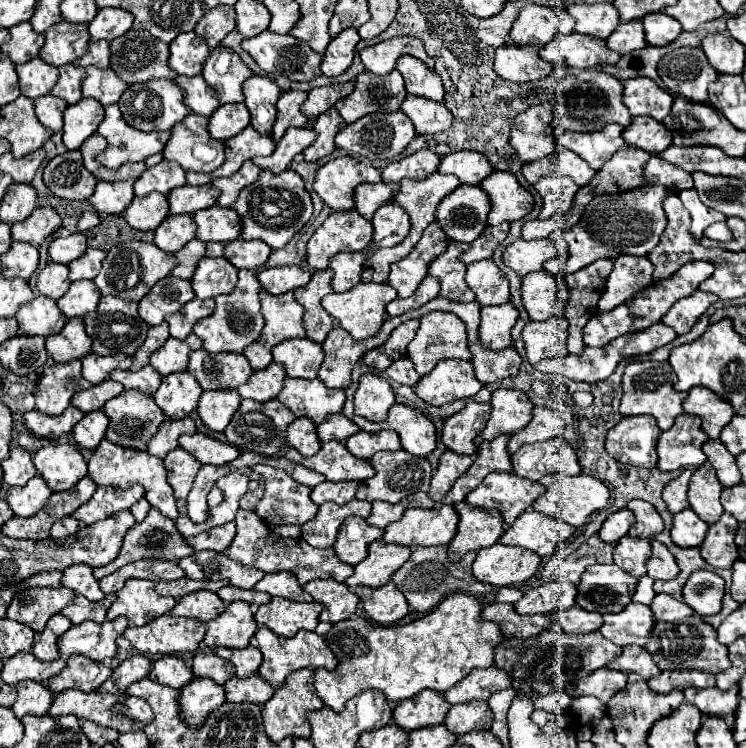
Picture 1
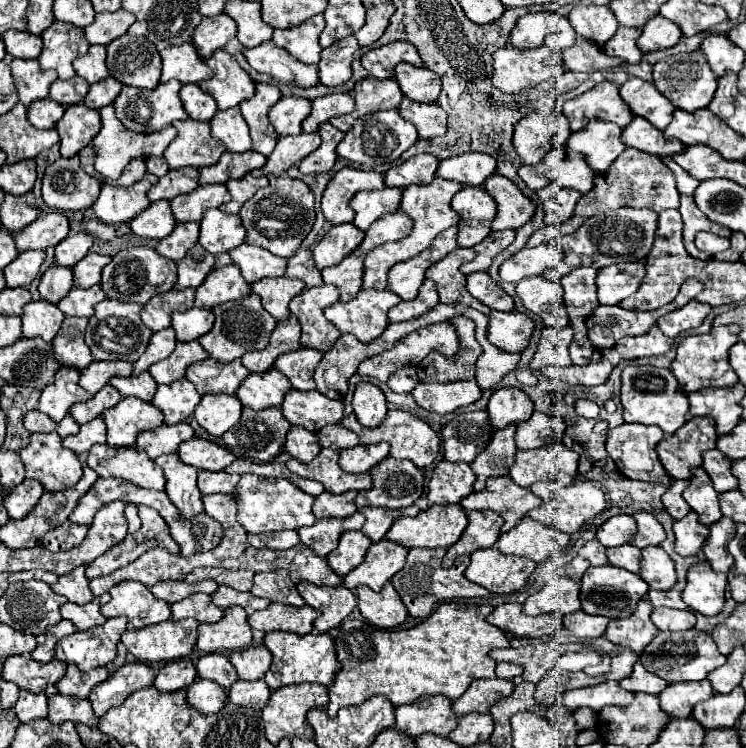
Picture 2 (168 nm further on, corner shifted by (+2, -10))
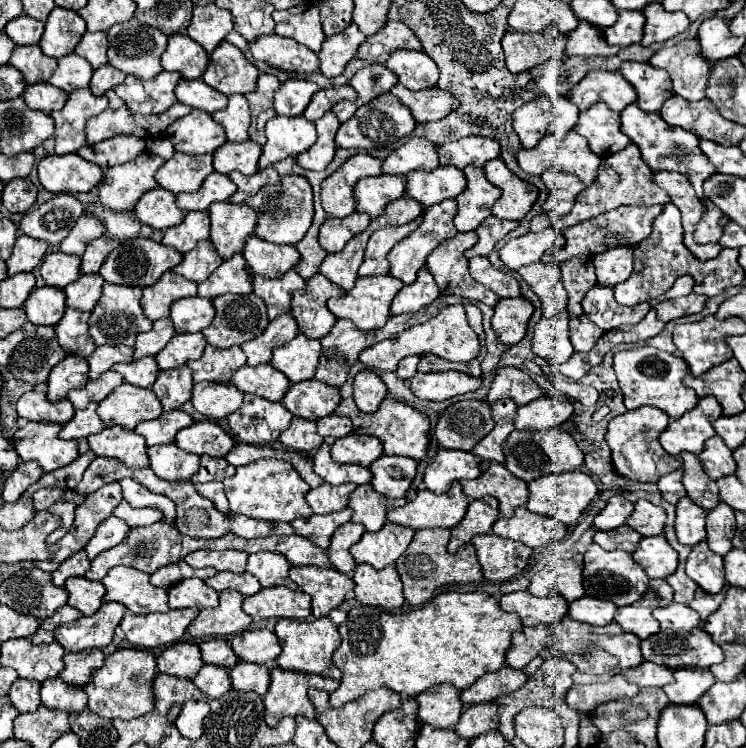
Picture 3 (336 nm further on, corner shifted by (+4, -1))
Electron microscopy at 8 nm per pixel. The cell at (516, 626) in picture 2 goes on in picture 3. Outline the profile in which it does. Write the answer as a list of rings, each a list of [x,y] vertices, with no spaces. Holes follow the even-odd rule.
[[[512,592],[500,598],[500,606],[504,612],[514,612],[520,616],[522,624],[554,624],[566,616],[568,604],[560,594],[552,594],[548,598],[536,598],[526,592]]]

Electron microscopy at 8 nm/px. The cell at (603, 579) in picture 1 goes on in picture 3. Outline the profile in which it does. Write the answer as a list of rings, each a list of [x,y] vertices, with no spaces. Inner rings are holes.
[[[592,544],[588,554],[584,556],[584,590],[592,598],[610,600],[616,606],[628,606],[640,600],[642,594],[648,590],[648,576],[628,552],[622,550],[606,552],[598,544]]]

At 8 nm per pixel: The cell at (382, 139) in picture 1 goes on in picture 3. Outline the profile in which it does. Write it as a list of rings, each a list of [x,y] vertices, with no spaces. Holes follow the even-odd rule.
[[[388,92],[388,94],[374,98],[372,102],[364,104],[364,106],[360,106],[350,120],[340,124],[340,128],[336,132],[336,144],[340,148],[356,148],[356,150],[368,152],[370,156],[386,158],[394,150],[396,142],[406,138],[414,128],[416,128],[416,120],[410,114],[410,110],[406,106],[402,106],[394,94]]]

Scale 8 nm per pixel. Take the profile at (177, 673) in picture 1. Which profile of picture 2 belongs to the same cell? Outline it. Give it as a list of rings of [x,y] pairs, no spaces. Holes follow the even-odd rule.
[[[178,659],[178,661],[170,661],[166,663],[154,685],[158,691],[164,691],[164,693],[170,693],[170,691],[178,691],[178,689],[184,689],[188,687],[190,683],[194,683],[196,679],[196,667],[190,659]]]

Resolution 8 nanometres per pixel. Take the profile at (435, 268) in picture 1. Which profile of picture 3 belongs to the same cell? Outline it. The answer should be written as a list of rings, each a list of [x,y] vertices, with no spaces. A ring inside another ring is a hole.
[[[460,232],[454,238],[444,240],[438,248],[432,250],[432,254],[428,254],[426,268],[432,272],[442,294],[456,294],[494,306],[500,298],[470,276],[468,260],[464,258],[464,252],[476,242],[476,232]]]

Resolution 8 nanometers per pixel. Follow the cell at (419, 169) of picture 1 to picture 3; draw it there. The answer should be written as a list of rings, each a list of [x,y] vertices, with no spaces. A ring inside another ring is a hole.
[[[412,138],[398,150],[394,150],[384,162],[382,172],[384,174],[408,174],[414,170],[430,172],[438,168],[438,152],[436,146],[428,140]]]

